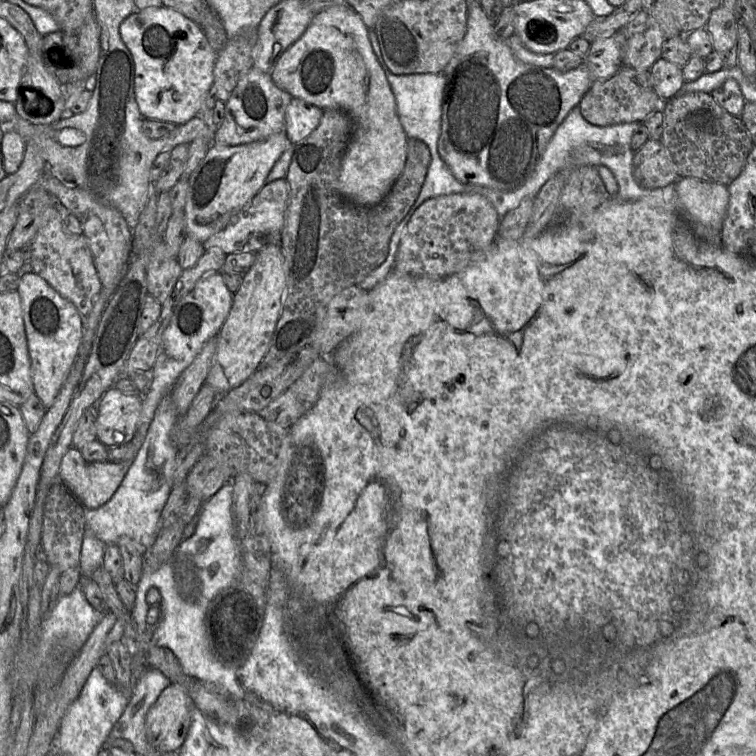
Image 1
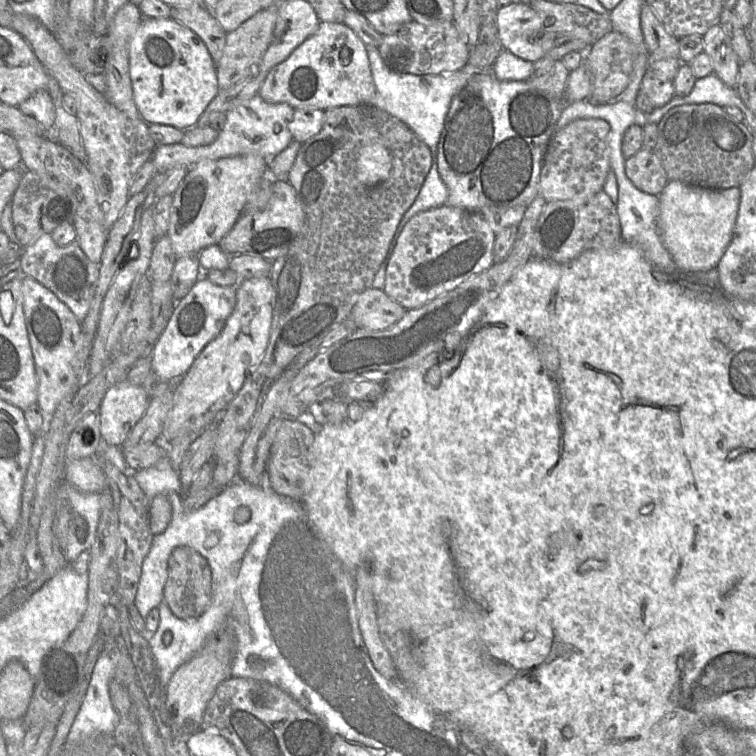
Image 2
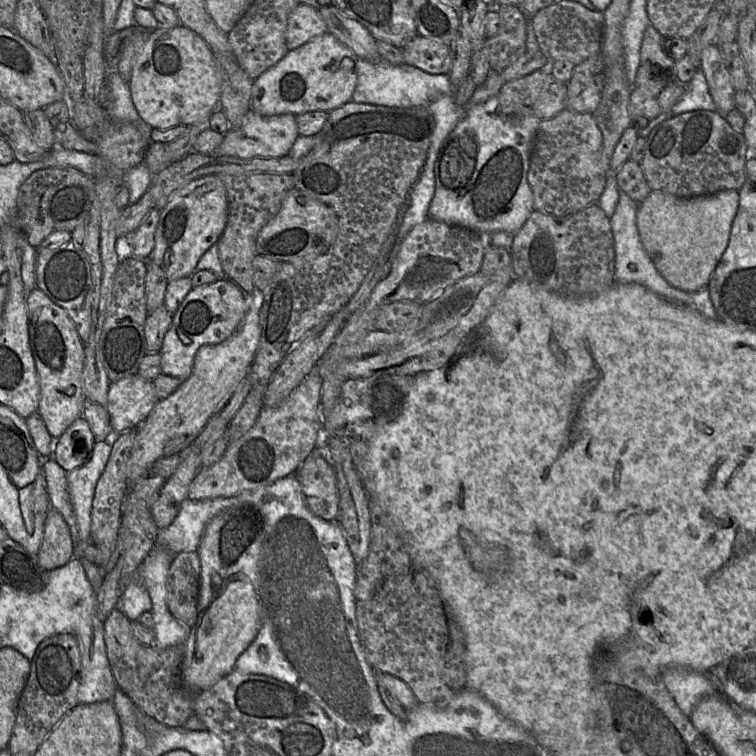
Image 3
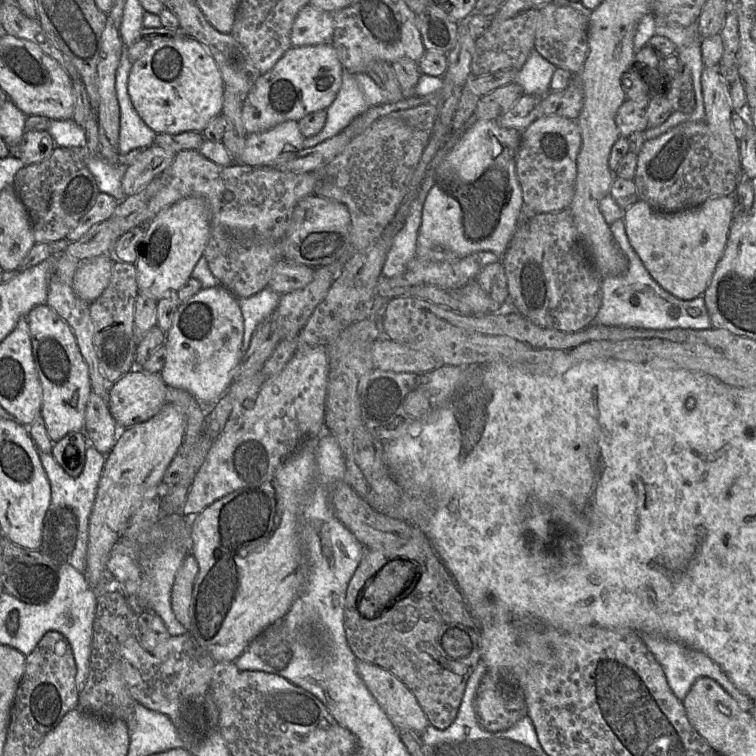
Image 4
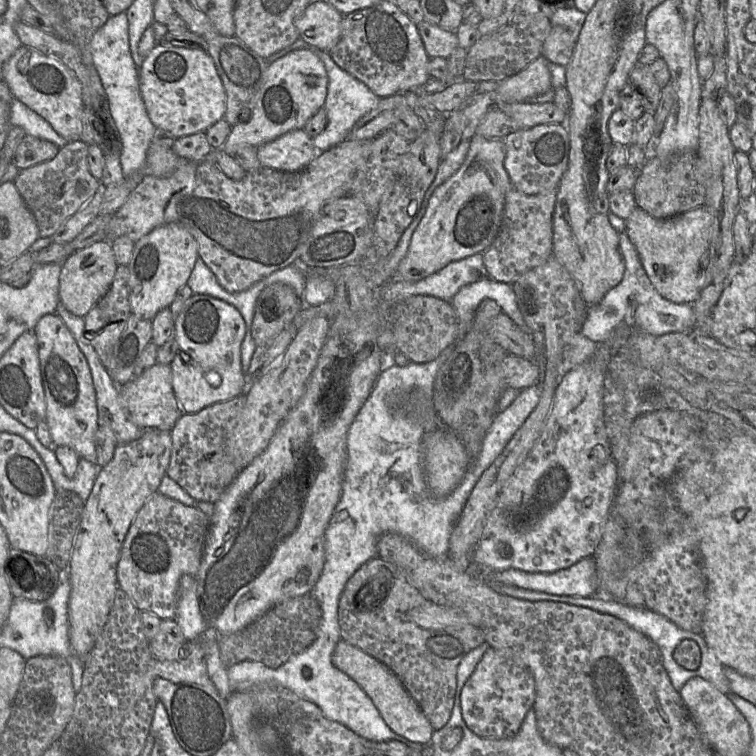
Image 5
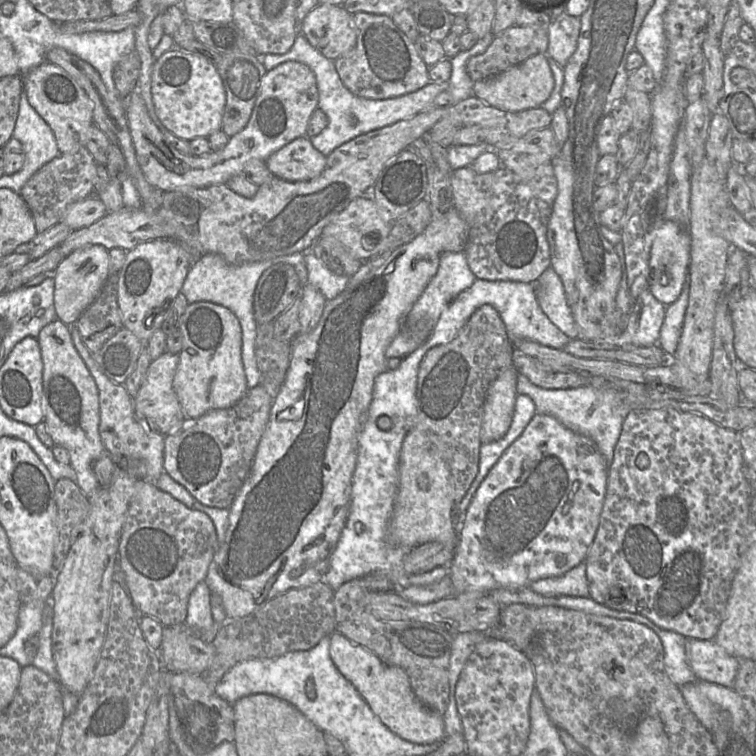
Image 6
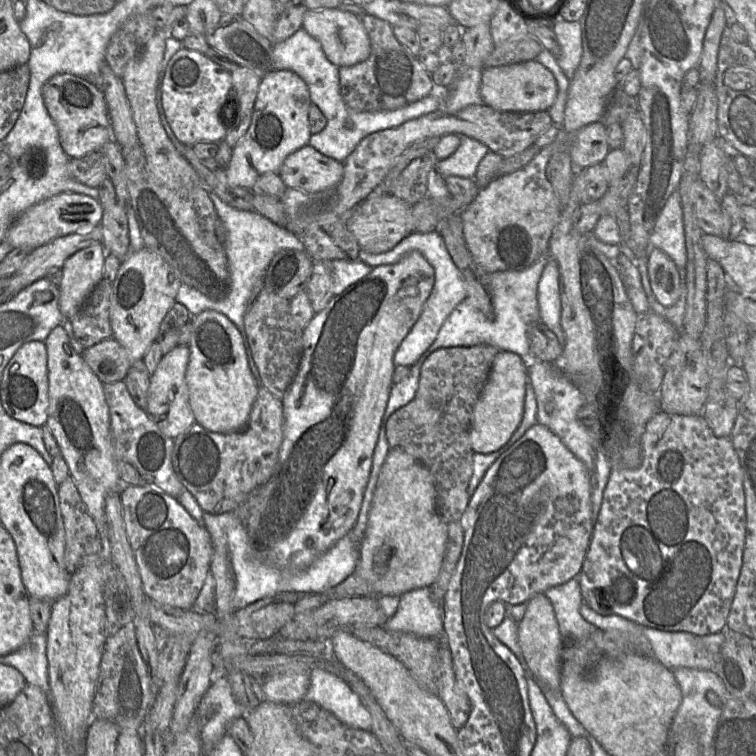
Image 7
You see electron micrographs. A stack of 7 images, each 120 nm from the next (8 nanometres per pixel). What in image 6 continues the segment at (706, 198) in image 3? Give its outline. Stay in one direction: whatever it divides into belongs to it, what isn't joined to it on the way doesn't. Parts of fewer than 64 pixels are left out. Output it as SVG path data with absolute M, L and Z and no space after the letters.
M663 221L655 232L649 258L649 290L668 306L675 302L689 277L691 236L687 229L672 221Z

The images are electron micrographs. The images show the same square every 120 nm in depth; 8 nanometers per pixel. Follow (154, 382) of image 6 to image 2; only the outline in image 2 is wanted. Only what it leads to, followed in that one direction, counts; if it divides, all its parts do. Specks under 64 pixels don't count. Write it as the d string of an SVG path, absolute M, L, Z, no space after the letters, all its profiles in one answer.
M127 379L111 385L98 411L103 441L109 445L121 447L144 416L150 401L151 397L142 386L133 385Z

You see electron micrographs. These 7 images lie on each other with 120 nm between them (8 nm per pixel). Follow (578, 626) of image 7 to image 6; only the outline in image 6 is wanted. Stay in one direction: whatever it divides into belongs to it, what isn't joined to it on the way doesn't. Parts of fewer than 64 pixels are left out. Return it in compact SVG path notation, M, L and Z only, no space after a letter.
M583 561L560 576L536 580L529 587L546 596L589 597L586 563Z

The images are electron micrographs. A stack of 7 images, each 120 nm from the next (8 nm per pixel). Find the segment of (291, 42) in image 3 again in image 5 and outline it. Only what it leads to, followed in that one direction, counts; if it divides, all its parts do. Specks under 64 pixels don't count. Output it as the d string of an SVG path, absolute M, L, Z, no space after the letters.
M326 1L310 3L297 22L299 37L311 48L329 52L341 37L343 16Z

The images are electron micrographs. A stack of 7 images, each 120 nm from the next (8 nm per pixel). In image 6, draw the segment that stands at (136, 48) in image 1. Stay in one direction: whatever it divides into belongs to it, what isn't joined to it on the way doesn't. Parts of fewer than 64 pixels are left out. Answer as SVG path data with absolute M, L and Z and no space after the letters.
M169 50L157 59L151 75L155 114L176 137L191 141L222 129L226 92L216 66L205 57L181 50Z

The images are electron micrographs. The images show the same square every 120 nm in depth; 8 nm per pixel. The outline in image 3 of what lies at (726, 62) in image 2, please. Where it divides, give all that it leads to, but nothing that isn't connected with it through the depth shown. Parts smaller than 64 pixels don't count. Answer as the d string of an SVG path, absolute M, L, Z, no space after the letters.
M713 43L706 47L700 58L710 95L716 111L726 116L735 108L735 88L725 66L720 46Z

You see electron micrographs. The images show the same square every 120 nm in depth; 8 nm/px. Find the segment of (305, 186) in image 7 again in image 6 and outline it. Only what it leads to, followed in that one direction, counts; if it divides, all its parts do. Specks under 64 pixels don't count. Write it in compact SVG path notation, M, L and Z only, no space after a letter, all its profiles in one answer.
M310 138L294 139L271 154L265 163L272 175L290 182L318 177L326 165L326 156L312 145Z

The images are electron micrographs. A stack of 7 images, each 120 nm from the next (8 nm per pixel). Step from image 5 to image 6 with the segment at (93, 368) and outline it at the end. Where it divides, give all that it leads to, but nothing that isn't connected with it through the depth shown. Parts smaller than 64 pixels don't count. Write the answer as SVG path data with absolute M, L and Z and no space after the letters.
M70 325L69 328L74 346L93 376L99 391L99 434L105 447L105 452L109 454L114 464L119 463L124 458L143 460L147 467L146 481L155 482L164 472L165 436L153 432L136 415L133 398L129 395L124 385L114 383L102 372L93 357L93 353L82 342L77 326Z

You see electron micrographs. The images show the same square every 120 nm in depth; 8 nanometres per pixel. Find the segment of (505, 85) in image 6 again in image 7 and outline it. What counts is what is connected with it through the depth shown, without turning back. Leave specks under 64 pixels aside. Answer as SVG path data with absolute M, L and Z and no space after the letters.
M537 60L483 68L480 93L483 104L498 111L547 111L557 96L557 82L553 73Z

